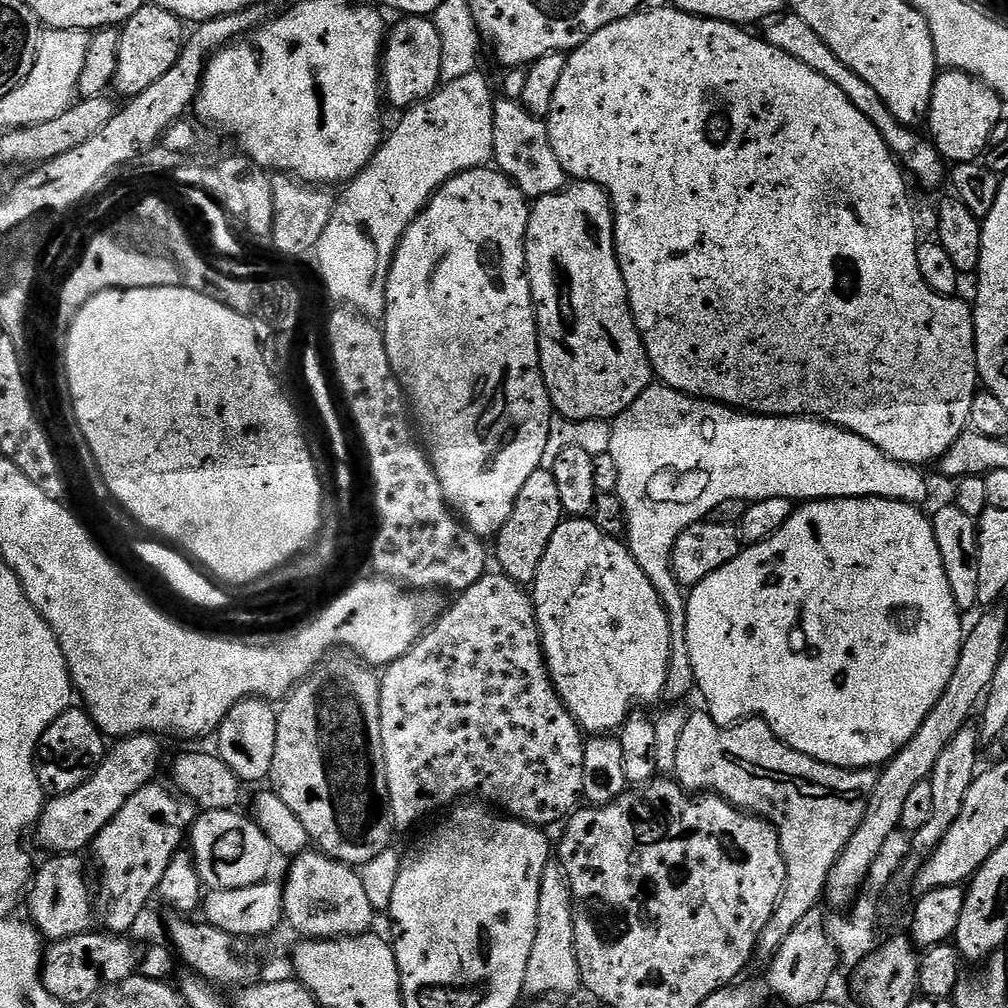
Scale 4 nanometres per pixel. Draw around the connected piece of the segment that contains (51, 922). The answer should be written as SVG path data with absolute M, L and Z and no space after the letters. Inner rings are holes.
M56 854L49 864L35 869L26 893L27 915L37 932L45 941L65 940L68 936L80 936L93 927L94 896L88 889L88 876L84 864L76 854ZM32 915L32 916L31 916Z

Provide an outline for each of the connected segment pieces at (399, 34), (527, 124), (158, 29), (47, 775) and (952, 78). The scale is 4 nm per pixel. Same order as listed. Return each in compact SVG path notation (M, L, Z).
M410 16L397 19L397 24L391 25L386 36L386 43L382 53L382 92L394 107L399 110L407 110L414 104L421 104L422 101L430 99L441 87L442 79L442 43L431 19L422 16Z
M497 99L494 103L494 154L495 167L509 176L518 190L529 201L541 200L555 192L563 192L570 177L565 172L554 146L550 146L547 123L541 117L530 114L519 100Z
M146 2L138 14L122 25L119 34L118 70L112 79L112 88L117 97L131 98L154 86L154 82L158 82L158 78L162 78L162 74L166 74L166 70L178 62L186 39L186 24L170 14L170 10L162 10L162 6L155 2Z
M69 706L44 731L38 742L36 777L45 794L49 797L61 796L87 782L98 770L105 755L106 740L100 729L96 727L96 723L90 719L83 707Z
M944 70L937 75L932 87L932 100L928 104L928 114L926 117L927 135L930 137L932 145L938 149L945 161L957 164L971 164L979 161L987 153L990 133L1000 120L1005 119L1005 101L1000 99L1000 95L988 84L984 84L977 76L971 76L965 72L953 72Z

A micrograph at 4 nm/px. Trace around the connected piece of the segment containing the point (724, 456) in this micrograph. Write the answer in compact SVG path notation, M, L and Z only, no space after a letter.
M653 382L621 416L617 416L615 420L611 421L611 425L612 433L610 434L608 455L612 456L614 463L618 465L618 486L615 495L620 496L620 504L624 507L624 520L628 523L628 537L626 537L628 550L632 553L634 562L638 562L638 566L642 566L642 574L646 574L646 578L650 578L650 582L656 587L656 592L659 594L668 615L672 639L676 642L684 642L688 639L688 602L685 589L674 578L672 551L678 538L685 530L690 526L707 521L713 510L722 506L722 502L730 502L731 500L751 502L766 498L786 498L793 502L811 502L814 500L841 500L855 496L877 496L887 500L924 506L928 500L928 480L920 473L923 471L919 467L892 460L886 454L882 454L882 450L878 450L878 446L874 446L874 442L866 442L866 438L862 438L845 428L840 428L836 424L827 424L825 420L807 416L757 416L750 412L730 408L726 404L717 404L715 400L702 400L698 396L687 396L685 392L679 392L659 382Z

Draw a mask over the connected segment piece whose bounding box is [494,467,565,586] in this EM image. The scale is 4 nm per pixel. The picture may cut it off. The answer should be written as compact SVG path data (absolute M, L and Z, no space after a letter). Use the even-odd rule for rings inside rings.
M539 468L522 486L518 498L514 502L514 510L510 518L506 518L506 526L494 537L494 560L500 563L499 571L521 586L528 586L535 581L538 566L542 566L542 554L546 554L546 546L550 546L550 538L554 538L554 530L558 530L561 520L565 519L562 510L562 498L558 498L558 482L554 482L554 474L547 468Z

